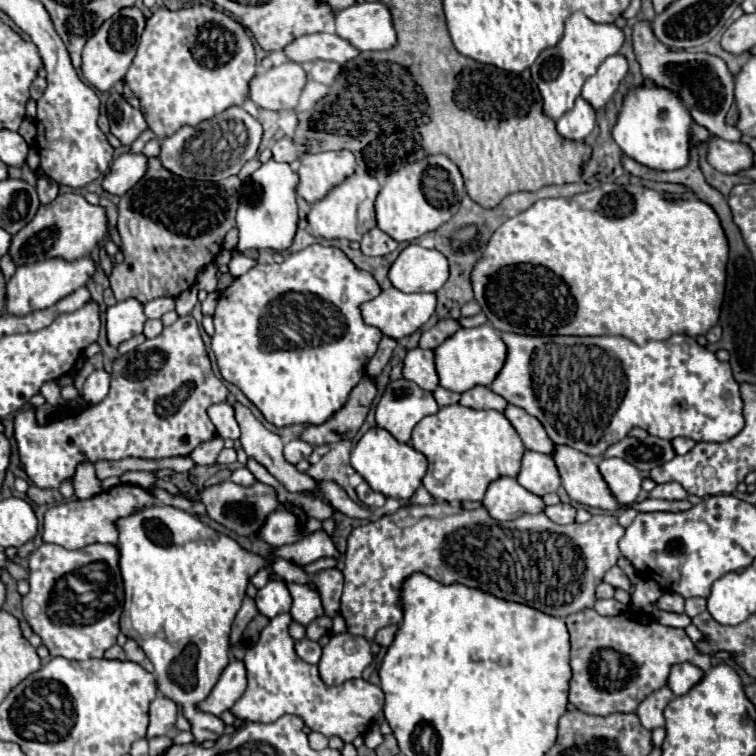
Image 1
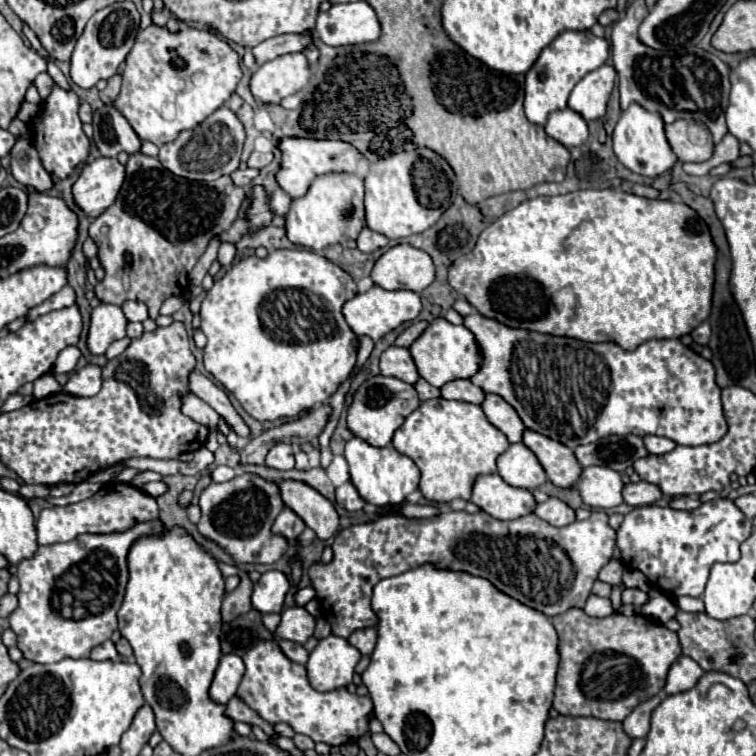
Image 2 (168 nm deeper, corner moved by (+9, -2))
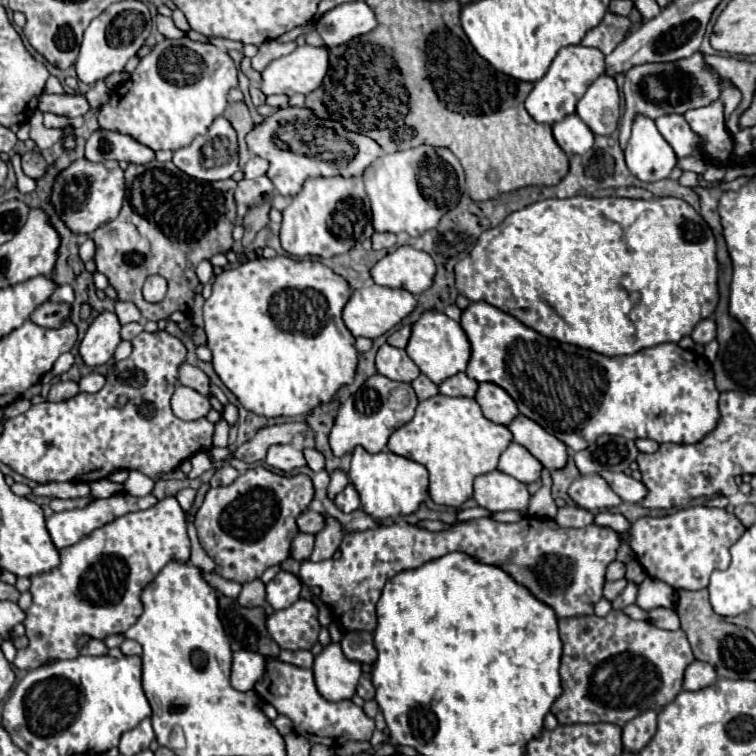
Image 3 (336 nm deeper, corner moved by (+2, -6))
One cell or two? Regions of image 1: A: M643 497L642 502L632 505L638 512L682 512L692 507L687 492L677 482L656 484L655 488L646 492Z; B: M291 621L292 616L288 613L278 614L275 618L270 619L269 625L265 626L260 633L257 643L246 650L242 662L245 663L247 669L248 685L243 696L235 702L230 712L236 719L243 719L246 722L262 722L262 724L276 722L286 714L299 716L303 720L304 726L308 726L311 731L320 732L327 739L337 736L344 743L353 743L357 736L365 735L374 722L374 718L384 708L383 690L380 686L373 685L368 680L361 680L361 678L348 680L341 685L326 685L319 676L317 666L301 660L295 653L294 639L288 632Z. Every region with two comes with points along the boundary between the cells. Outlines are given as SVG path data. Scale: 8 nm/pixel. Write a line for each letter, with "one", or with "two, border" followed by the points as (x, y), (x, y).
A: two, border (644, 496), (669, 500), (687, 498)
B: one

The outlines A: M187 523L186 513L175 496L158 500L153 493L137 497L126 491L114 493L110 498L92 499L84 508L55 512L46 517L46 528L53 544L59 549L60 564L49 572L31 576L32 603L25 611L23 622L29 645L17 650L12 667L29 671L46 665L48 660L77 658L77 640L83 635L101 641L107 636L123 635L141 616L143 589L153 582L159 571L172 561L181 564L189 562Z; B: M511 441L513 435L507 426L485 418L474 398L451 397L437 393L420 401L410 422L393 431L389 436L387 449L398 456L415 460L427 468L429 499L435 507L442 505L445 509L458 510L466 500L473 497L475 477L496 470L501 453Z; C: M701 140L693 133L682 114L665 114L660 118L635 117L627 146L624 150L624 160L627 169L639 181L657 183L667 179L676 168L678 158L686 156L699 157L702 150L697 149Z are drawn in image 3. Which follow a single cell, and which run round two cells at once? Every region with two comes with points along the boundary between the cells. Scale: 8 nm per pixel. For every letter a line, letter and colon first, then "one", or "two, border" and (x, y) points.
A: two, border (158, 501), (144, 509), (115, 517), (79, 541), (59, 550)
B: one
C: two, border (654, 119), (653, 121), (660, 135), (678, 157)

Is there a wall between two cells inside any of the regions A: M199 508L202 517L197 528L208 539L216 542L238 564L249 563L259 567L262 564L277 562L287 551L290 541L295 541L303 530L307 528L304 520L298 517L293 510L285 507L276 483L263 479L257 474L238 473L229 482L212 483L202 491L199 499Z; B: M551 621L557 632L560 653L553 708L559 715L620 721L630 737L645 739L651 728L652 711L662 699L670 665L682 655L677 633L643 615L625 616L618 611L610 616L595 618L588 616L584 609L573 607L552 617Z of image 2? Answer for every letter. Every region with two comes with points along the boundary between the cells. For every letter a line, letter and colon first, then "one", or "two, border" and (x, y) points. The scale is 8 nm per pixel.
A: two, border (284, 506), (274, 518), (270, 529), (274, 534), (281, 535), (290, 540)
B: two, border (661, 694), (653, 695), (641, 701), (621, 721)

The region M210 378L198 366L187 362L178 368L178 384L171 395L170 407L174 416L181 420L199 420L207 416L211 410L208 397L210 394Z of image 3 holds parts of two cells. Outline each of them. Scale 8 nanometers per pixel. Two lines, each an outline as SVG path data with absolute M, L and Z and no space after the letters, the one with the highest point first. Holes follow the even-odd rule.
M187 362L180 364L178 368L178 384L193 388L203 396L210 396L210 378L207 377L204 371L201 371L198 366L192 366Z
M182 384L175 385L170 407L174 416L185 421L199 420L207 416L209 410L212 409L208 396L203 396L193 388Z

